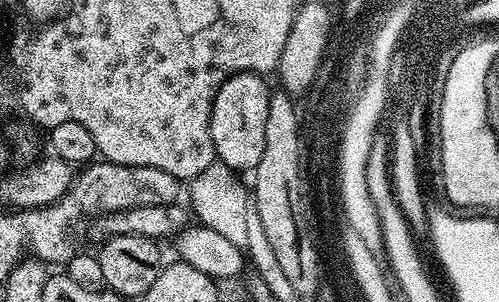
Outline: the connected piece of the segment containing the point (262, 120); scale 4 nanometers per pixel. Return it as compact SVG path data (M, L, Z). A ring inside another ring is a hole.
M233 73L222 83L212 100L210 135L216 148L218 161L235 170L255 170L262 159L262 147L266 143L266 115L270 90L263 76L258 73Z

